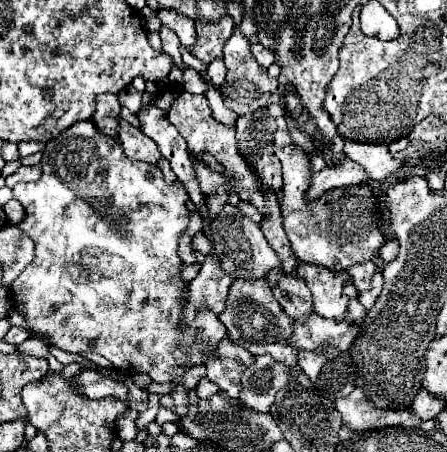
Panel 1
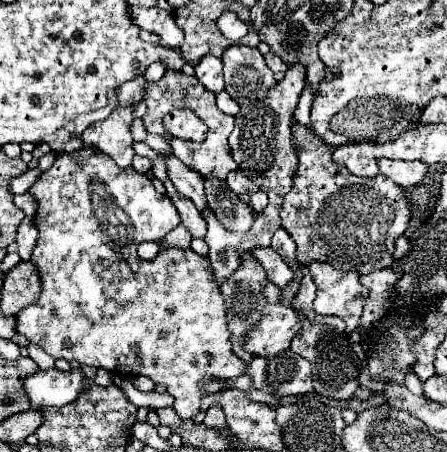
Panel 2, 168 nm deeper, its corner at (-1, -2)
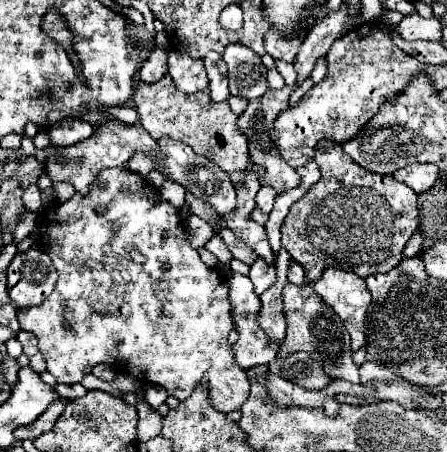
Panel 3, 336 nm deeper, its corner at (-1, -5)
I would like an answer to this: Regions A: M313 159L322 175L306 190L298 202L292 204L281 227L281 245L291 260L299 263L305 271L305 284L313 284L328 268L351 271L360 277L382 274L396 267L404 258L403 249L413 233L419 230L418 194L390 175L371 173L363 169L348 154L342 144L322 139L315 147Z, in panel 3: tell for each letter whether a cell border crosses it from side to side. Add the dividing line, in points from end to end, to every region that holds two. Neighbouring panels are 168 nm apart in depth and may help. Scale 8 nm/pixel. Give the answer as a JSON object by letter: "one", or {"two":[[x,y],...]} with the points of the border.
{"A":"one"}

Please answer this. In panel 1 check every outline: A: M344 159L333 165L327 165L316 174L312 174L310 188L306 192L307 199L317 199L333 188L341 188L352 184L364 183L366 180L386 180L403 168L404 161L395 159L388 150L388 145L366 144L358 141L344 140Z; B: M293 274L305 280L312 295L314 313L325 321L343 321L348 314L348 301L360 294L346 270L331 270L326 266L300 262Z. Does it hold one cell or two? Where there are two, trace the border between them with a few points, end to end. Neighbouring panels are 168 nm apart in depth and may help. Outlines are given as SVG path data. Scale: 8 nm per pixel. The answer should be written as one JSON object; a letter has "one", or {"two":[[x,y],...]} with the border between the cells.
{"A":{"two":[[345,155],[358,163],[370,177]]},"B":"one"}

